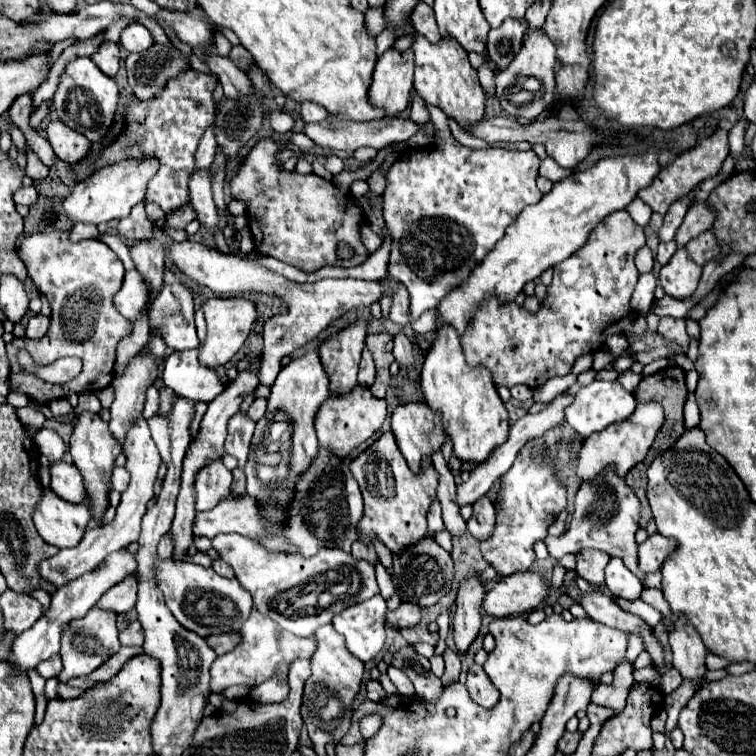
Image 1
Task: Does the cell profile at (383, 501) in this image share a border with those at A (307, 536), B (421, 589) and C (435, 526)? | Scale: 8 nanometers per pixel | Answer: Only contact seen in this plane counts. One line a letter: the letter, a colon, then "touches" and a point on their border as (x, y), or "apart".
A: touches (361, 497)
B: touches (408, 546)
C: touches (426, 516)

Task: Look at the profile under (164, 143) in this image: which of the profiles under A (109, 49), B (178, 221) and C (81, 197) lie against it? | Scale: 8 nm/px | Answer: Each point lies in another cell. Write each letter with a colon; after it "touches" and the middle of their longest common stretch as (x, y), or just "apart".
A: apart
B: touches (178, 208)
C: touches (136, 158)

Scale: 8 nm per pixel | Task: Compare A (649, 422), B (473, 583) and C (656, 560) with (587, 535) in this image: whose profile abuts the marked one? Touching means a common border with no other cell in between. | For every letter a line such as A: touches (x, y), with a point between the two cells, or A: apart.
A: touches (603, 474)
B: apart
C: touches (637, 561)

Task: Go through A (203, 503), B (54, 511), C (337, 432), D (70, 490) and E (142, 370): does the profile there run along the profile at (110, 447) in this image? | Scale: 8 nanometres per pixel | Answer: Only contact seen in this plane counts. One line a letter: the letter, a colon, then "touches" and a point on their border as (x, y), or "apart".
A: apart
B: touches (89, 512)
C: apart
D: touches (82, 478)
E: touches (113, 434)

